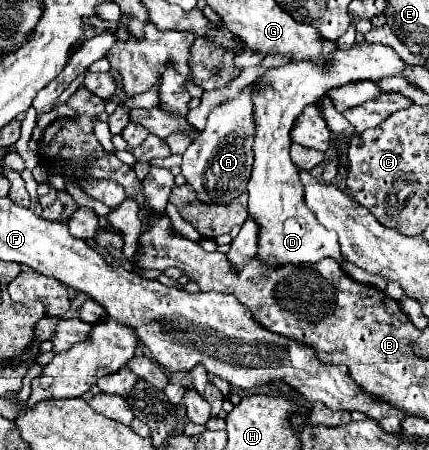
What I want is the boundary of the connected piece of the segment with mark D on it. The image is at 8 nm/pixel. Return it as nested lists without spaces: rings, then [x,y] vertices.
[[[356,43],[352,49],[344,51],[344,49],[334,49],[326,61],[316,61],[316,59],[304,59],[298,61],[294,65],[286,65],[280,69],[270,69],[266,71],[264,77],[258,79],[258,89],[252,95],[254,101],[254,119],[256,119],[256,139],[254,139],[254,167],[252,167],[252,175],[248,181],[248,215],[250,219],[254,219],[258,223],[258,253],[256,259],[260,261],[262,269],[272,269],[272,267],[280,267],[280,265],[314,265],[316,261],[324,259],[324,257],[332,257],[334,261],[338,261],[340,265],[344,263],[344,257],[340,253],[340,245],[336,241],[336,233],[324,229],[316,217],[312,217],[312,213],[308,213],[308,207],[304,205],[304,187],[300,183],[298,177],[298,167],[290,161],[290,131],[296,123],[296,119],[300,117],[302,109],[310,103],[318,103],[318,99],[322,95],[326,95],[326,91],[336,89],[340,85],[352,83],[352,81],[364,81],[364,79],[380,79],[386,75],[400,75],[404,69],[404,61],[386,45],[378,45],[378,43]]]

